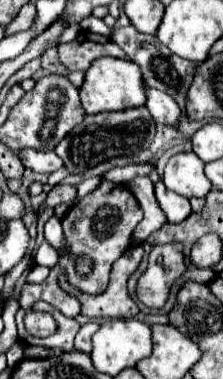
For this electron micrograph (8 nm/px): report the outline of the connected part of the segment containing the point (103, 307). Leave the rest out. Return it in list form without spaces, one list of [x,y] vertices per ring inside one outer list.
[[[139,244],[131,246],[113,264],[109,288],[103,294],[97,294],[97,296],[83,294],[83,292],[71,288],[65,280],[61,282],[61,288],[69,296],[75,296],[81,302],[81,314],[83,316],[89,316],[89,318],[99,318],[99,316],[101,318],[133,318],[139,312],[139,308],[127,292],[127,278],[137,270],[141,256],[143,256],[143,248]]]

